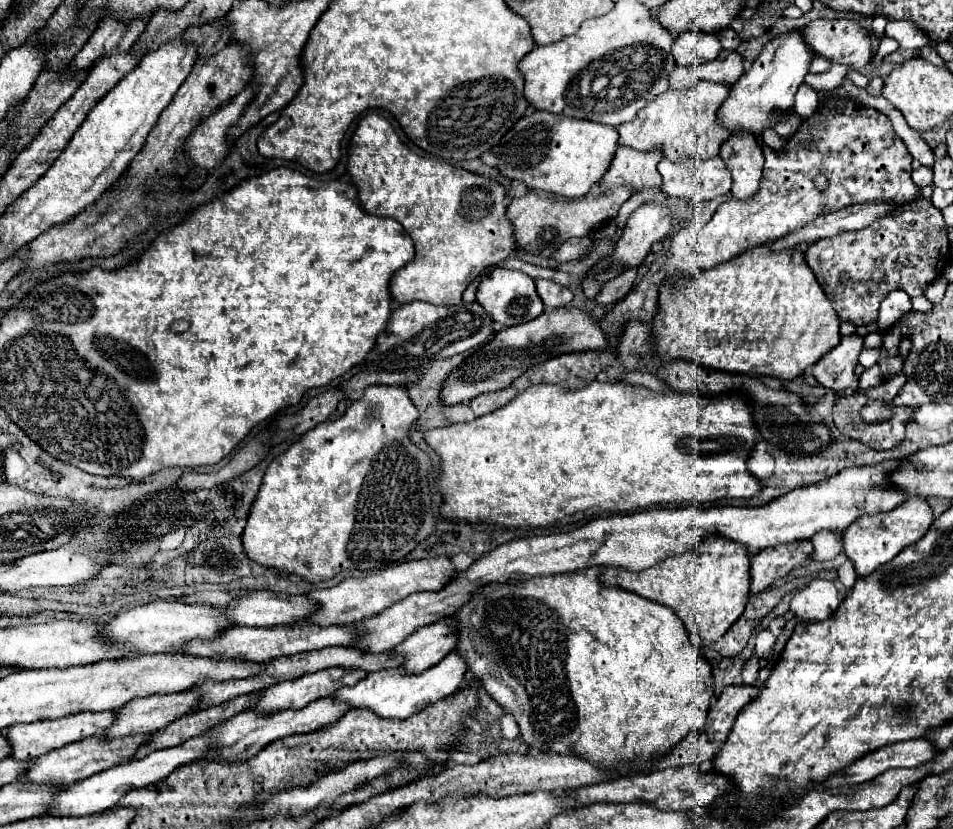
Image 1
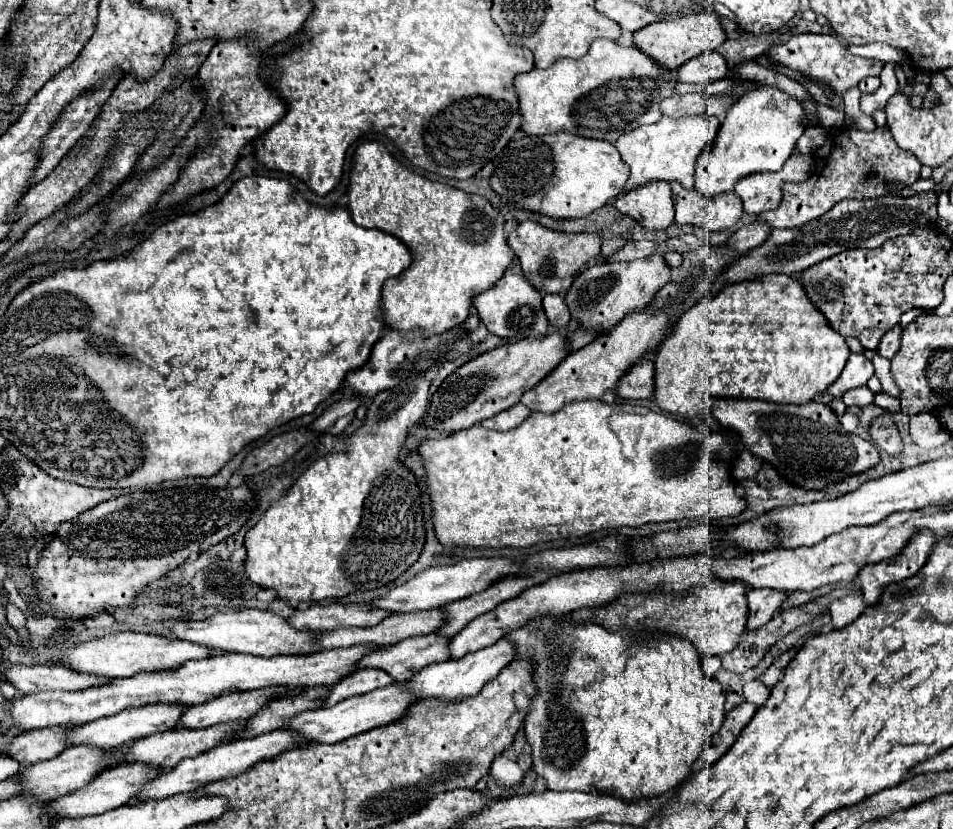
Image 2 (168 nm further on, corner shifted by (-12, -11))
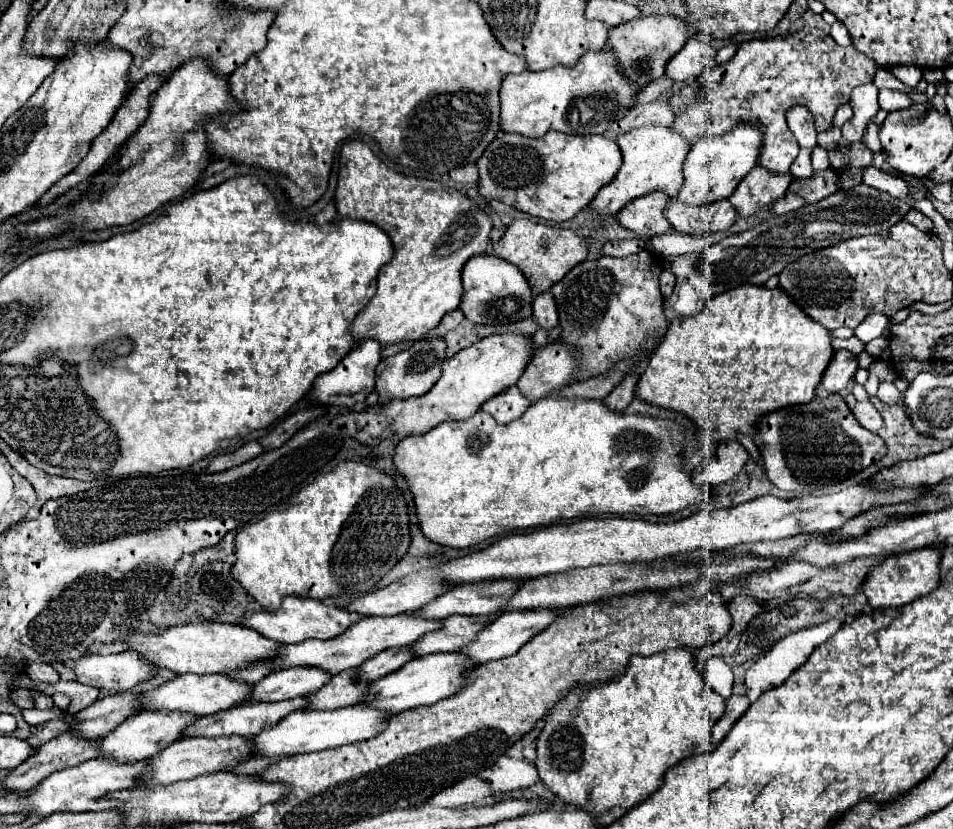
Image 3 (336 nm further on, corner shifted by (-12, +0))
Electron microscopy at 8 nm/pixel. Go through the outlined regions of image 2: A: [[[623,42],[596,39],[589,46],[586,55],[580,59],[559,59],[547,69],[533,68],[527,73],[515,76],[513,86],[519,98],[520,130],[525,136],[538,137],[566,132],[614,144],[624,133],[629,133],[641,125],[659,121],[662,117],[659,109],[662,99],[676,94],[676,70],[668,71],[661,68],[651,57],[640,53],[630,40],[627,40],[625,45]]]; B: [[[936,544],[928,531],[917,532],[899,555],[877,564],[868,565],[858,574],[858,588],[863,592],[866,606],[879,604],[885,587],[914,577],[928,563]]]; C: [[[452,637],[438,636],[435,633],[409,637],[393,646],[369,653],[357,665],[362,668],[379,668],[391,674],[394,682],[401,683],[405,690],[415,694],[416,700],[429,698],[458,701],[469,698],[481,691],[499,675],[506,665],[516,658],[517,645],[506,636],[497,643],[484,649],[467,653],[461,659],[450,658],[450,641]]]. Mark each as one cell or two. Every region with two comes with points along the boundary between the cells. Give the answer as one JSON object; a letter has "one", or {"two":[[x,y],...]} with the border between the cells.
{"A":"one","B":"one","C":{"two":[[450,658],[428,664],[415,675],[401,683]]}}

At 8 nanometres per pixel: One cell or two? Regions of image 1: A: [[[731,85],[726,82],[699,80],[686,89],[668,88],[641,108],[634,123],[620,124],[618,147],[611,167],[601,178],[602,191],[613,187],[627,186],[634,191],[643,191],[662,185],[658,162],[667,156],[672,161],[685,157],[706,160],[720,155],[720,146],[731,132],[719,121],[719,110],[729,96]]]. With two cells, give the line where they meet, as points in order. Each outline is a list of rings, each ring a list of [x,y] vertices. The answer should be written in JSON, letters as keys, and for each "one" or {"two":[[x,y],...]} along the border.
{"A":{"two":[[618,145],[629,145],[641,150],[658,147],[663,154]]}}

